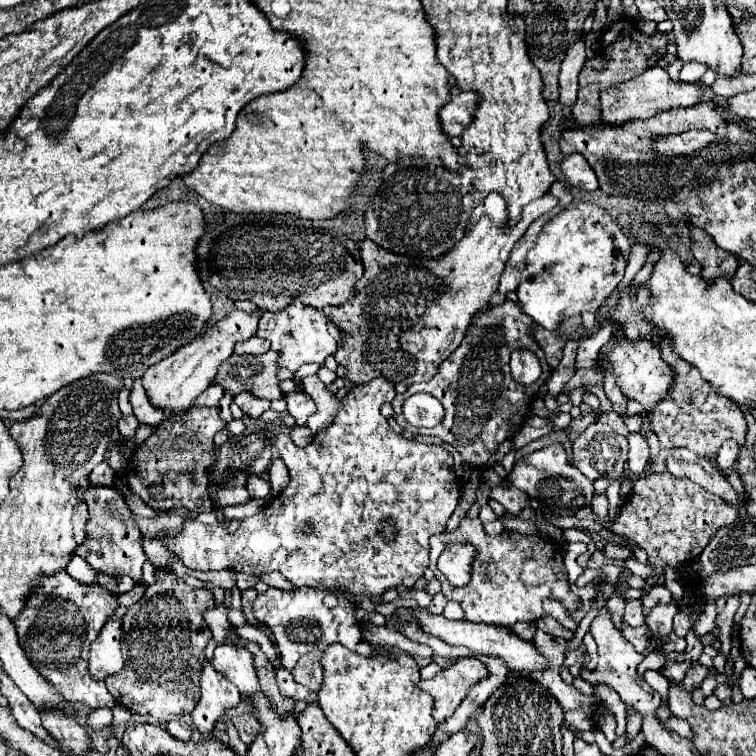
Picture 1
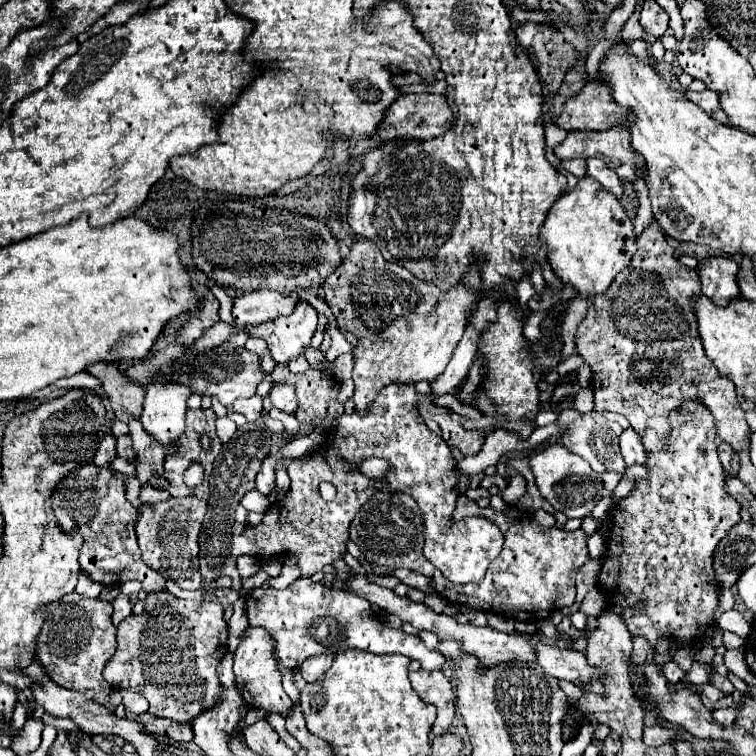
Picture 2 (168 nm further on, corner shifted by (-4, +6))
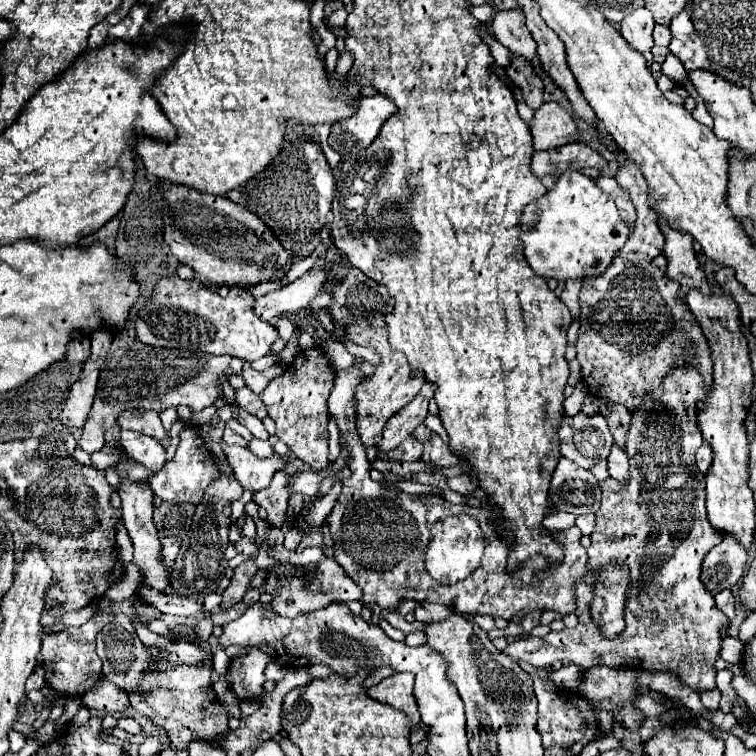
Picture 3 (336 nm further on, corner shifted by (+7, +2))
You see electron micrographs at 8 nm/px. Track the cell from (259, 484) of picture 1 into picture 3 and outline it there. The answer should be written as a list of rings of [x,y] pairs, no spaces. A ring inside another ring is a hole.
[[[217,427],[207,434],[206,442],[215,440],[222,443],[224,453],[234,467],[234,475],[236,475],[238,483],[252,493],[268,487],[274,473],[278,469],[282,469],[284,459],[280,455],[272,455],[268,459],[258,459],[250,449],[244,449],[240,445],[226,445],[222,436],[223,430]]]

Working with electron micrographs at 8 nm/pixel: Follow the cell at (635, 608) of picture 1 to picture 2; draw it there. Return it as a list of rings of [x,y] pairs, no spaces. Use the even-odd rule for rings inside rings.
[[[643,637],[633,638],[632,662],[637,664],[653,663],[653,649]]]

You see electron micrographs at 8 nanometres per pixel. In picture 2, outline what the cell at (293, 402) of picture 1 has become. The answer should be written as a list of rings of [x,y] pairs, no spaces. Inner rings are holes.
[[[275,385],[269,391],[269,399],[271,405],[279,411],[285,413],[295,413],[295,405],[297,405],[297,397],[295,397],[295,389],[291,389],[291,385]]]

